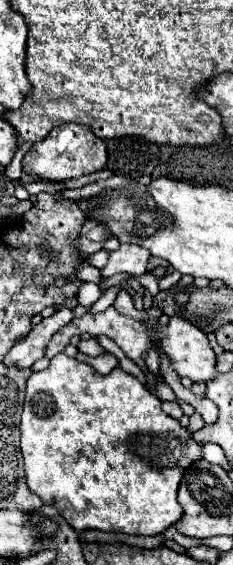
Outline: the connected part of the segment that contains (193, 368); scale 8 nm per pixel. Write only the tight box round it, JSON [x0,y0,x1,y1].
[156,319,216,381]

